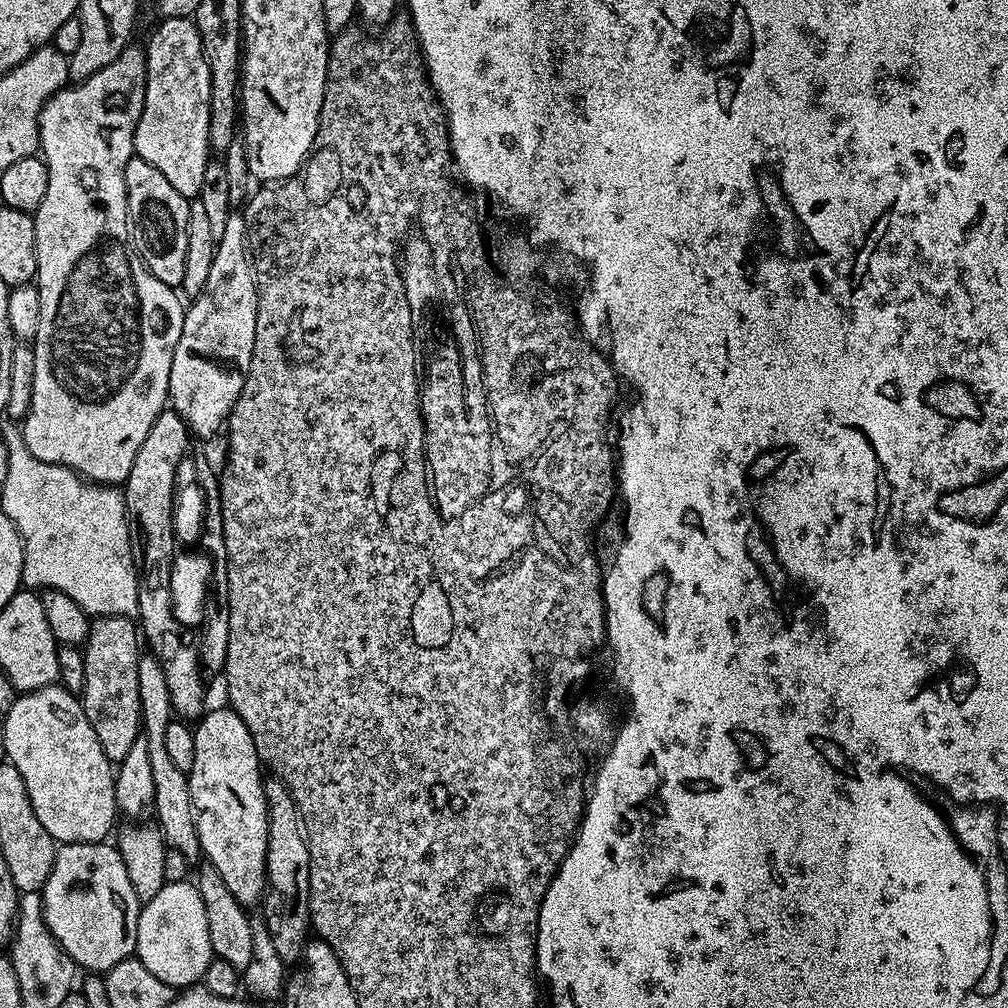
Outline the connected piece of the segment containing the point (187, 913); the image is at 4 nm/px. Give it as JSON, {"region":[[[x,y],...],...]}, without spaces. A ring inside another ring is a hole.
{"region":[[[166,886],[154,894],[154,898],[143,901],[138,918],[135,955],[154,974],[162,978],[174,990],[183,990],[199,985],[204,979],[207,967],[214,959],[210,946],[210,926],[206,926],[206,906],[202,906],[202,894],[199,887]]]}

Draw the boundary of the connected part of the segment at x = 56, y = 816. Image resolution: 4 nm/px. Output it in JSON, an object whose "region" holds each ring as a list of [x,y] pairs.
{"region":[[[59,683],[51,684],[45,688],[39,688],[37,692],[26,692],[17,695],[14,706],[10,706],[10,710],[3,713],[2,726],[6,730],[6,760],[7,763],[13,764],[18,770],[18,774],[22,774],[22,782],[26,782],[26,794],[30,794],[30,802],[34,806],[34,814],[38,814],[38,822],[42,822],[42,826],[46,826],[48,833],[53,836],[60,844],[95,844],[98,836],[96,836],[96,764],[102,766],[109,763],[106,754],[102,750],[102,746],[98,742],[98,734],[94,734],[94,726],[90,726],[90,722],[84,713],[83,703],[73,693],[67,692],[65,688],[61,688]]]}

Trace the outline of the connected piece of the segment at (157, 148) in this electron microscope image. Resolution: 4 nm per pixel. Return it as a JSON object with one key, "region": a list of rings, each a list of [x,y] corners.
{"region":[[[170,16],[159,22],[146,43],[146,98],[134,134],[134,152],[161,172],[178,194],[196,198],[210,159],[210,66],[202,54],[195,19]]]}

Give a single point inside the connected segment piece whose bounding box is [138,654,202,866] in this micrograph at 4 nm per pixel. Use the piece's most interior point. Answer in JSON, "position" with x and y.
{"position":[175,817]}

